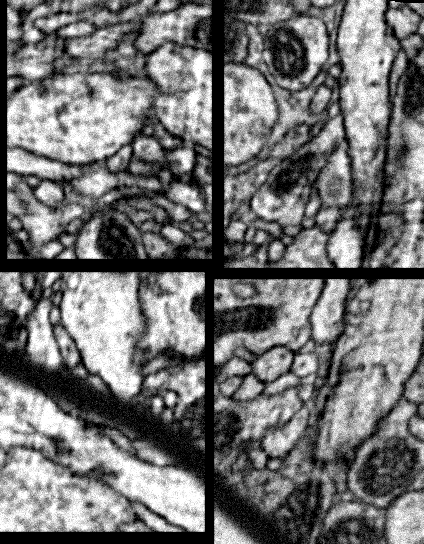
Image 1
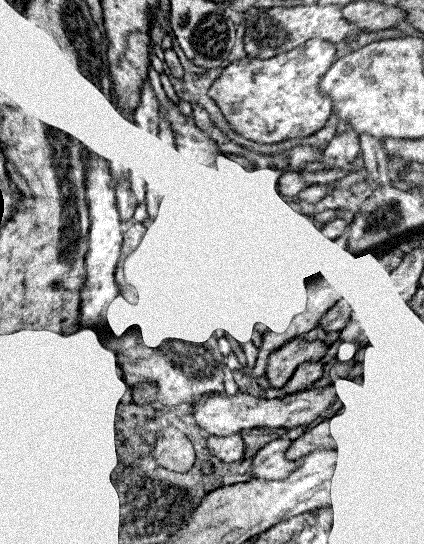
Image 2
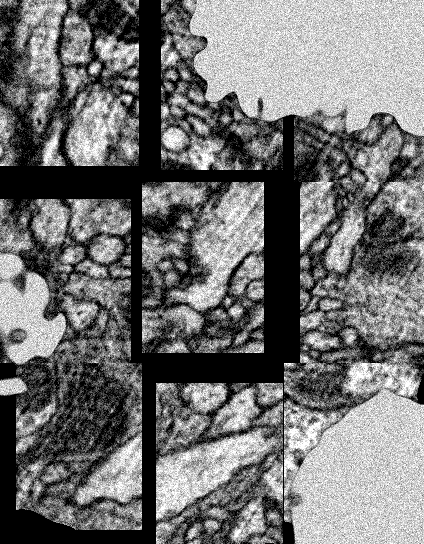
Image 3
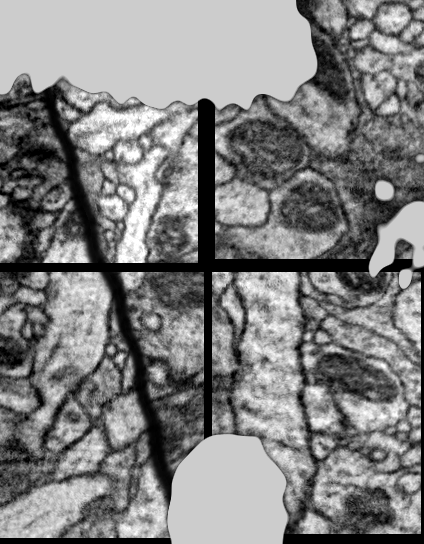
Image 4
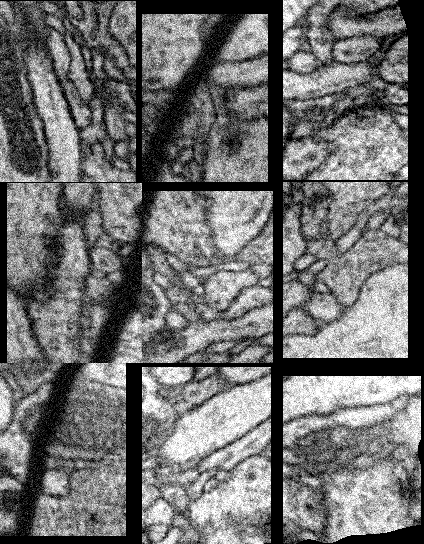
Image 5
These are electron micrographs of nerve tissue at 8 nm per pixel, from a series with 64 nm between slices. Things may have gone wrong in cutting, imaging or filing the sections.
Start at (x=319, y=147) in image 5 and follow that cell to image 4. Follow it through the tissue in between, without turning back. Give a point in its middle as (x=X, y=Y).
(x=115, y=208)

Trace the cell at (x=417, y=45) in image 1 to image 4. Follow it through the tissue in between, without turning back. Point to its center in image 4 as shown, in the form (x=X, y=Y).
(x=219, y=277)

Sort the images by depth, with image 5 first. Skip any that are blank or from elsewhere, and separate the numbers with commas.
5, 2, 1, 3, 4

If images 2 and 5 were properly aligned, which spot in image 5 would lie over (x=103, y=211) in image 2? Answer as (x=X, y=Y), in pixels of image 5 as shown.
(x=56, y=125)

